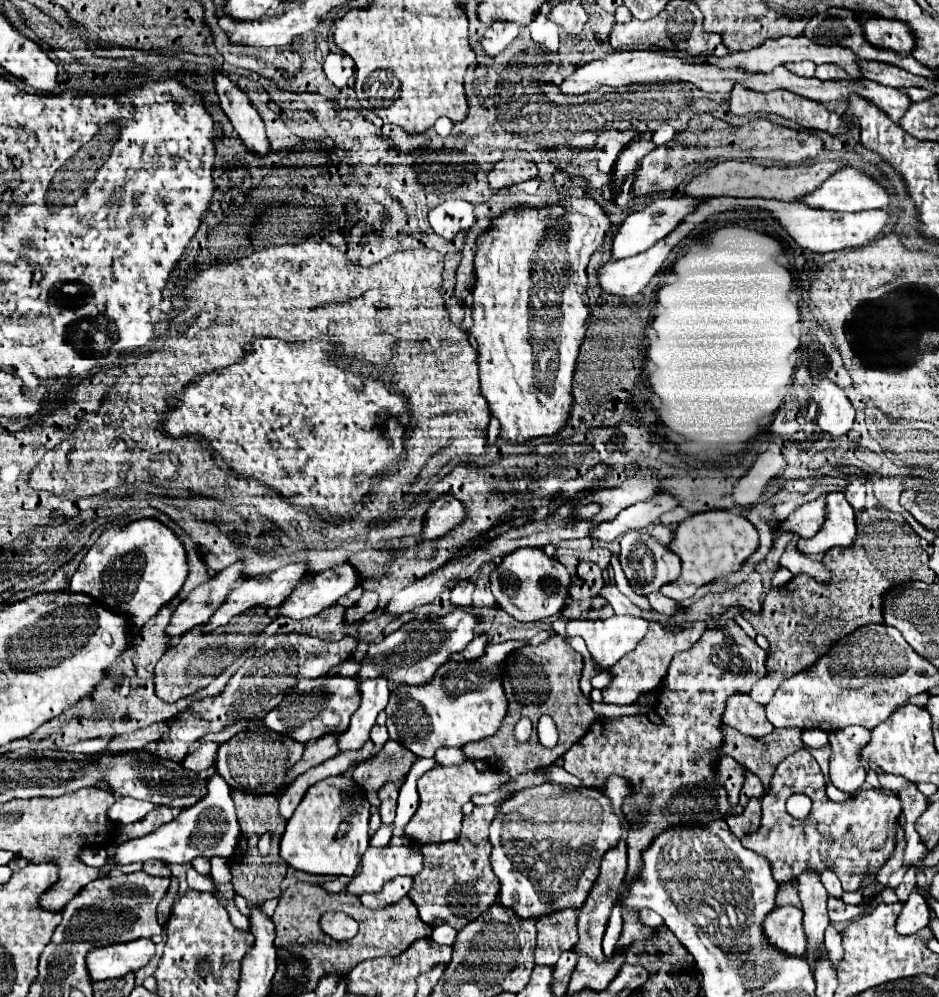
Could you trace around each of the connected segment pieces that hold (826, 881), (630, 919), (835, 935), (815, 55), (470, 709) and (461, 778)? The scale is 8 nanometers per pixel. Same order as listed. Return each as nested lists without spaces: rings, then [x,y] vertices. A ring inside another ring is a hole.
[[[823,870],[823,872],[821,872],[821,882],[823,882],[825,890],[829,892],[829,896],[841,900],[843,890],[841,890],[841,882],[839,882],[839,878],[837,878],[835,872],[831,872],[831,870]]]
[[[627,914],[625,916],[625,926],[623,926],[623,934],[619,938],[619,944],[617,944],[617,950],[625,950],[629,948],[635,940],[643,940],[643,938],[649,938],[653,932],[653,928],[647,928],[639,922],[639,916],[637,914]]]
[[[829,924],[825,930],[824,945],[827,948],[827,954],[829,954],[831,968],[837,970],[839,960],[843,960],[843,934],[832,924]]]
[[[783,36],[779,40],[767,40],[763,42],[761,46],[753,48],[753,50],[747,50],[747,52],[735,52],[735,54],[729,54],[725,58],[717,58],[717,56],[707,56],[703,58],[705,62],[711,62],[719,68],[743,68],[743,70],[749,70],[749,72],[771,72],[775,66],[781,66],[781,64],[787,64],[787,62],[803,62],[803,60],[811,60],[815,64],[827,64],[827,62],[833,62],[833,64],[839,64],[845,68],[845,72],[851,76],[851,78],[861,78],[861,66],[857,62],[857,56],[855,52],[851,52],[851,48],[843,48],[843,46],[823,46],[823,44],[815,44],[811,38],[807,36]]]
[[[541,630],[531,640],[489,644],[485,648],[485,654],[479,660],[473,660],[473,662],[453,662],[453,660],[449,660],[447,664],[443,664],[443,668],[439,672],[435,672],[431,684],[395,688],[391,692],[389,704],[385,708],[385,712],[387,712],[387,730],[389,730],[391,740],[399,742],[401,746],[405,746],[407,750],[411,750],[419,758],[433,758],[435,750],[441,748],[441,746],[457,746],[457,748],[461,748],[467,742],[475,742],[475,740],[493,736],[497,732],[497,728],[499,728],[505,712],[507,712],[507,698],[505,698],[503,686],[501,686],[501,666],[503,666],[503,660],[511,652],[519,650],[525,644],[533,644],[533,646],[541,644],[551,634],[553,634],[553,630]]]
[[[465,760],[453,766],[435,766],[427,770],[417,782],[419,808],[405,828],[405,838],[415,844],[427,844],[427,842],[441,844],[441,842],[455,840],[461,832],[461,818],[463,818],[461,806],[469,802],[475,794],[489,794],[501,788],[501,784],[503,780],[499,778],[497,772],[493,770],[479,772],[473,760]]]

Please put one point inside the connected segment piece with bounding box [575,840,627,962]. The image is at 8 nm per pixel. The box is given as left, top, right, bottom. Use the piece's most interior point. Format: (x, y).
(593, 917)

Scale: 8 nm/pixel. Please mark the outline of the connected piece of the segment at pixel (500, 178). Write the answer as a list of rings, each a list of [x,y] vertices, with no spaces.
[[[527,160],[499,162],[487,176],[491,188],[517,186],[531,178],[537,178],[537,166],[535,166],[535,162],[527,162]]]

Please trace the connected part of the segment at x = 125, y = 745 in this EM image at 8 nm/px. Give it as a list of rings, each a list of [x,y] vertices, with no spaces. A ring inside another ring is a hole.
[[[161,720],[161,722],[153,722],[147,728],[141,728],[133,734],[123,734],[123,736],[115,736],[111,740],[111,744],[107,746],[105,752],[115,754],[115,752],[127,752],[127,750],[141,750],[141,748],[151,748],[155,750],[155,746],[159,744],[161,736],[169,730],[169,722]]]

